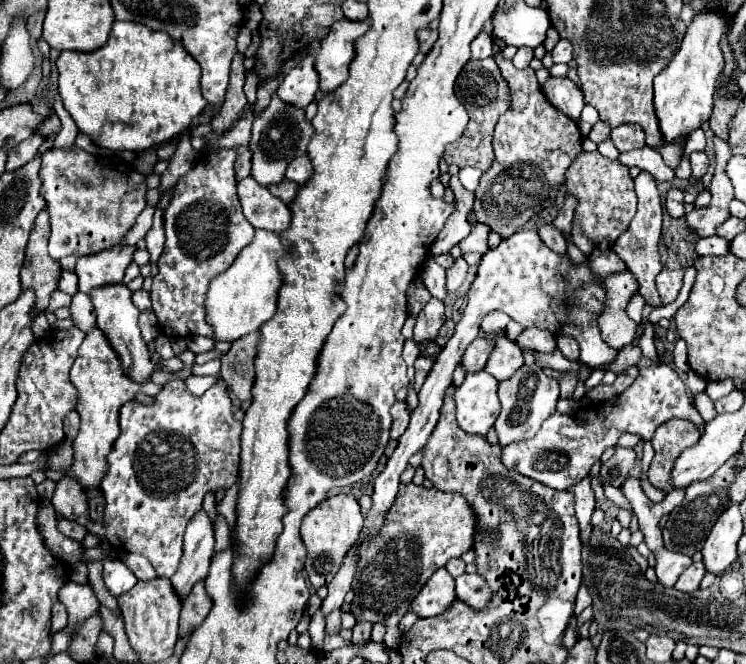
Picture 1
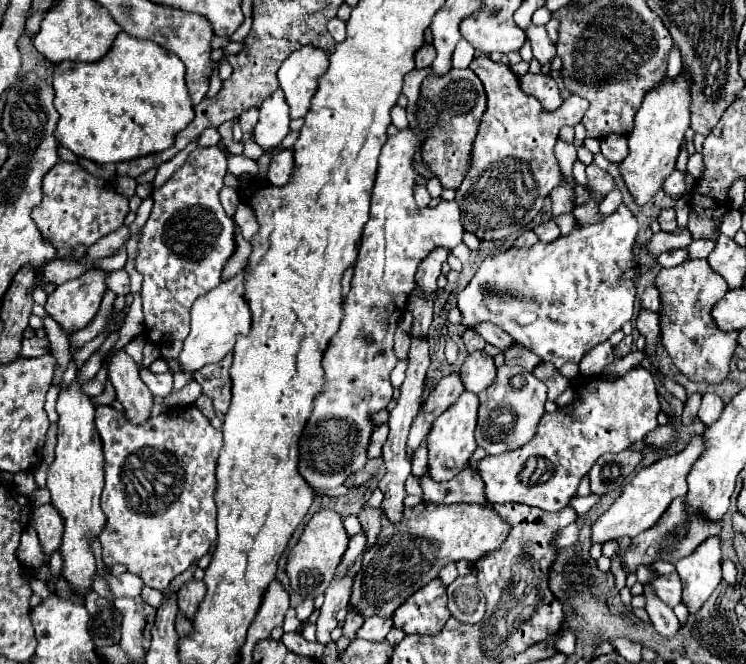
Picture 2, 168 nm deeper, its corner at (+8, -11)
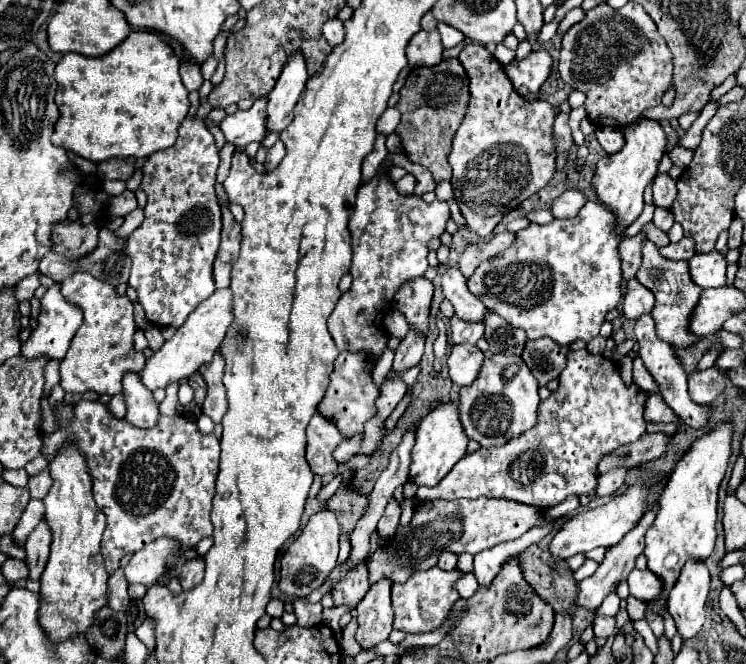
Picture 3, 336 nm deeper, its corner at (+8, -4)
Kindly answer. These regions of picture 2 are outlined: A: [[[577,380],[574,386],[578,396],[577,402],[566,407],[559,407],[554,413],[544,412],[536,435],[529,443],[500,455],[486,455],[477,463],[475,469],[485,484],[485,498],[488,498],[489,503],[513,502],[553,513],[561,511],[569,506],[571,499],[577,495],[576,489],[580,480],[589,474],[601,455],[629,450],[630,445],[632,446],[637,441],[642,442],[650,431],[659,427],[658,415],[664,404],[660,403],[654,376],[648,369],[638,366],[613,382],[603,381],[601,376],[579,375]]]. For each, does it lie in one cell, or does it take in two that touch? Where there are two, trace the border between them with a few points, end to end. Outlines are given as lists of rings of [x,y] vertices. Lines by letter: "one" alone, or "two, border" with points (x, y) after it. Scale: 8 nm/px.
A: one

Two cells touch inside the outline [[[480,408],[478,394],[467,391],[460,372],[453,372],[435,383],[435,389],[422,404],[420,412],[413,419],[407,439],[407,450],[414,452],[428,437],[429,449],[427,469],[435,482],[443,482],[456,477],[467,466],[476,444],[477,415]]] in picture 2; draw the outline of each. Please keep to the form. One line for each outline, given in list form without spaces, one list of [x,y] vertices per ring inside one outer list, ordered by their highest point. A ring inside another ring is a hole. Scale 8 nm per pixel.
[[[453,372],[435,383],[435,389],[413,419],[407,439],[407,450],[414,452],[429,434],[434,421],[466,391],[460,372]]]
[[[466,390],[434,421],[427,434],[427,448],[429,449],[427,469],[435,482],[452,479],[469,466],[469,459],[477,449],[475,433],[479,408],[478,394]]]

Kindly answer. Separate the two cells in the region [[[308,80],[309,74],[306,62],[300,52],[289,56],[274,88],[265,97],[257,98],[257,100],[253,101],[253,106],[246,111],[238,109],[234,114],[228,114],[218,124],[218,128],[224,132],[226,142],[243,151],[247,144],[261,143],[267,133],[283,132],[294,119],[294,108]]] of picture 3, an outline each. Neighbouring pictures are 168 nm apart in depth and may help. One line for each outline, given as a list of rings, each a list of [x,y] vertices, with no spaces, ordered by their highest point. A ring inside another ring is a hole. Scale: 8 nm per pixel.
[[[300,52],[289,56],[274,88],[265,96],[267,133],[283,132],[294,119],[294,108],[304,91],[309,74]]]
[[[265,97],[253,101],[253,106],[248,110],[240,110],[228,114],[219,124],[218,128],[224,132],[226,142],[236,149],[243,148],[250,143],[261,143],[267,136]]]

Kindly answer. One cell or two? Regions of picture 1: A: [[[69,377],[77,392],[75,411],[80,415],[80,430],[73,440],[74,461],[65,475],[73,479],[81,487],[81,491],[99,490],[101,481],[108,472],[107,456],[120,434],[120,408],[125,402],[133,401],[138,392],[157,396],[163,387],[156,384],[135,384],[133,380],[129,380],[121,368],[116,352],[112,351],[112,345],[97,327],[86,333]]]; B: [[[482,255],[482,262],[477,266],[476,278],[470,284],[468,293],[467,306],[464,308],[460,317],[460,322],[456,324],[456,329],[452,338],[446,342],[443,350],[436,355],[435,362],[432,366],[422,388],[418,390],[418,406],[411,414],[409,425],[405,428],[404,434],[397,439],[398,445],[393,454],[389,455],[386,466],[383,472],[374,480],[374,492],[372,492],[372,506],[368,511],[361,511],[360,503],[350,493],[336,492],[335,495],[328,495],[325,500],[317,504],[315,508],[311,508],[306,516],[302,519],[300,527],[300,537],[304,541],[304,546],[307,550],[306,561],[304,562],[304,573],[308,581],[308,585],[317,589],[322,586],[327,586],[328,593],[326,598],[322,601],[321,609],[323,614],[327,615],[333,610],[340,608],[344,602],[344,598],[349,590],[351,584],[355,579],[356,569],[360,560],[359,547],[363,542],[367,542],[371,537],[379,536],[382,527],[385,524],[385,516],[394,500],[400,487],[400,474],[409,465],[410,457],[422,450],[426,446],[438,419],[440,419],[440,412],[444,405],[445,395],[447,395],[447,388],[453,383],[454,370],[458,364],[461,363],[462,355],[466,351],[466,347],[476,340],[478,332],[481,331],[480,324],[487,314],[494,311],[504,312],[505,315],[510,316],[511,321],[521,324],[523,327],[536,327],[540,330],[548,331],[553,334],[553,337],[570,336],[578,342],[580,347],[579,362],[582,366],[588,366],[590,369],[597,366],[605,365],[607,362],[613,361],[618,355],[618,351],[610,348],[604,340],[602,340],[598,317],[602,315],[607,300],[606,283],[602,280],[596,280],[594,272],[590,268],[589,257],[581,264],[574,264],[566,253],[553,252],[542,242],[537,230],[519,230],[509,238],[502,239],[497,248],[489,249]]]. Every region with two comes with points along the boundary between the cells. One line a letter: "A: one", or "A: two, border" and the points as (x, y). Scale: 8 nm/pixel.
A: one
B: two, border (363, 511), (363, 524), (359, 529), (356, 539), (345, 553), (336, 573), (327, 585)

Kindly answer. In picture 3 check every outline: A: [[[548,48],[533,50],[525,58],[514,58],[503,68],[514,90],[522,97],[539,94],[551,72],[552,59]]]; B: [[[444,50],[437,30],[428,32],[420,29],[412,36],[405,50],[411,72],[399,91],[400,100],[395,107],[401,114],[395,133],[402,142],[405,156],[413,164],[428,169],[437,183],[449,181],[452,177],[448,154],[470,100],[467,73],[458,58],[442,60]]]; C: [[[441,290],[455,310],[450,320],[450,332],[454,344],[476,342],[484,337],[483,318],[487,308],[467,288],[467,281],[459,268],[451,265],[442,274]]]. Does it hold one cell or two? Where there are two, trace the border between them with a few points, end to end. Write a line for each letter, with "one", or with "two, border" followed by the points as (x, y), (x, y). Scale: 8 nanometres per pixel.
A: one
B: two, border (442, 61), (434, 65), (417, 66), (411, 69)
C: two, border (455, 315), (465, 320), (482, 323)

